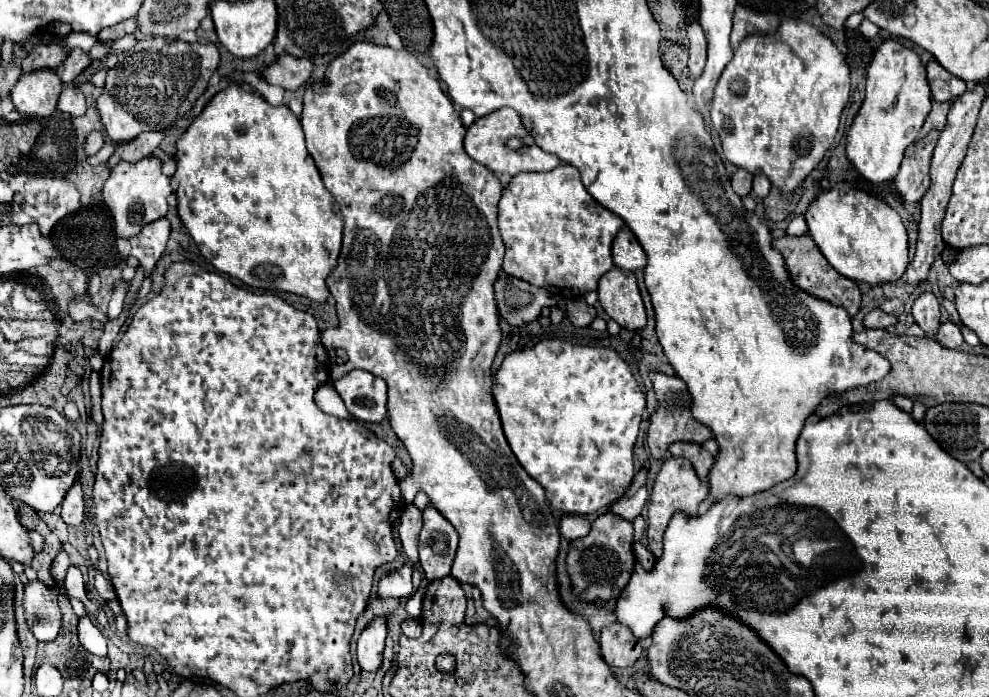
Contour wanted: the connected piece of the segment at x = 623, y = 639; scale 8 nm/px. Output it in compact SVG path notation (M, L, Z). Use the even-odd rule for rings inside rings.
M613 622L613 624L605 626L599 634L599 644L601 644L601 652L605 656L605 662L611 668L633 666L643 652L641 642L633 636L629 626L625 626L621 622Z

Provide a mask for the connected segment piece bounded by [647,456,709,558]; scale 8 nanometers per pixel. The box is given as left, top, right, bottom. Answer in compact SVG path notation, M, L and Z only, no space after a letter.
M677 456L665 458L665 462L653 482L649 500L647 500L647 542L649 542L649 550L653 552L655 558L659 558L659 554L663 554L663 544L661 544L663 532L665 532L671 516L675 514L675 510L683 510L685 514L695 516L699 510L699 504L703 502L707 492L709 492L707 484L697 478L697 474L695 474L691 462L687 462L687 458L677 458Z

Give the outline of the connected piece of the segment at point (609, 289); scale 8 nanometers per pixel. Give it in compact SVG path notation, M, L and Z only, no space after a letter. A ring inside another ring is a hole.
M611 268L599 280L599 302L603 310L627 330L641 330L647 324L645 306L637 288L637 278L633 272Z

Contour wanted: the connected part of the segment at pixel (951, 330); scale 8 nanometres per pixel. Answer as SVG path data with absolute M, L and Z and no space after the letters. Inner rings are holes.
M945 322L939 326L937 330L937 342L945 348L959 348L963 346L963 336L961 336L961 330L957 324L953 322Z

